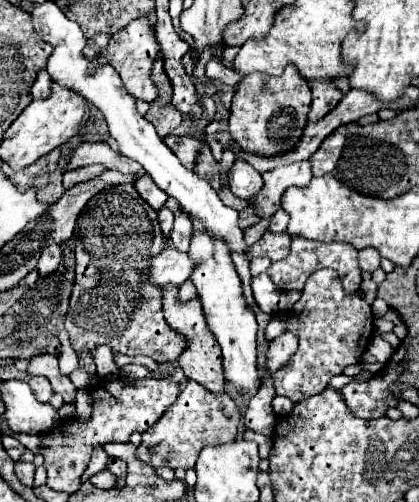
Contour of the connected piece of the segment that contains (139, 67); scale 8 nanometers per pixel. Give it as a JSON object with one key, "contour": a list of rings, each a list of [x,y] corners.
{"contour":[[[147,19],[131,21],[127,27],[119,29],[109,39],[109,45],[107,45],[105,53],[101,53],[99,57],[93,59],[93,65],[89,67],[89,73],[93,73],[97,69],[97,65],[107,65],[109,63],[121,75],[121,81],[123,81],[123,85],[125,85],[125,89],[131,97],[151,103],[157,97],[157,87],[151,81],[151,67],[153,67],[153,61],[159,55],[159,43],[157,43],[153,33],[155,31],[153,31],[153,27],[149,25]]]}

